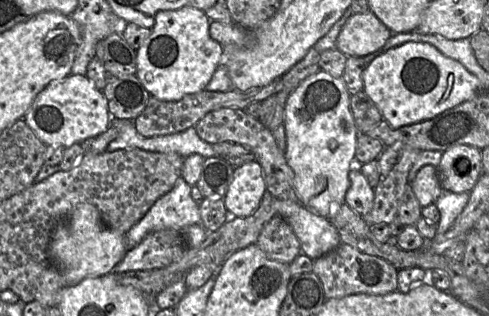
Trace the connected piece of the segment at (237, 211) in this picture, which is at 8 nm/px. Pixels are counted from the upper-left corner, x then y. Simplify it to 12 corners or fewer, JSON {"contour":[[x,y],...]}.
{"contour":[[256,160],[235,167],[223,200],[232,217],[248,217],[266,193]]}

